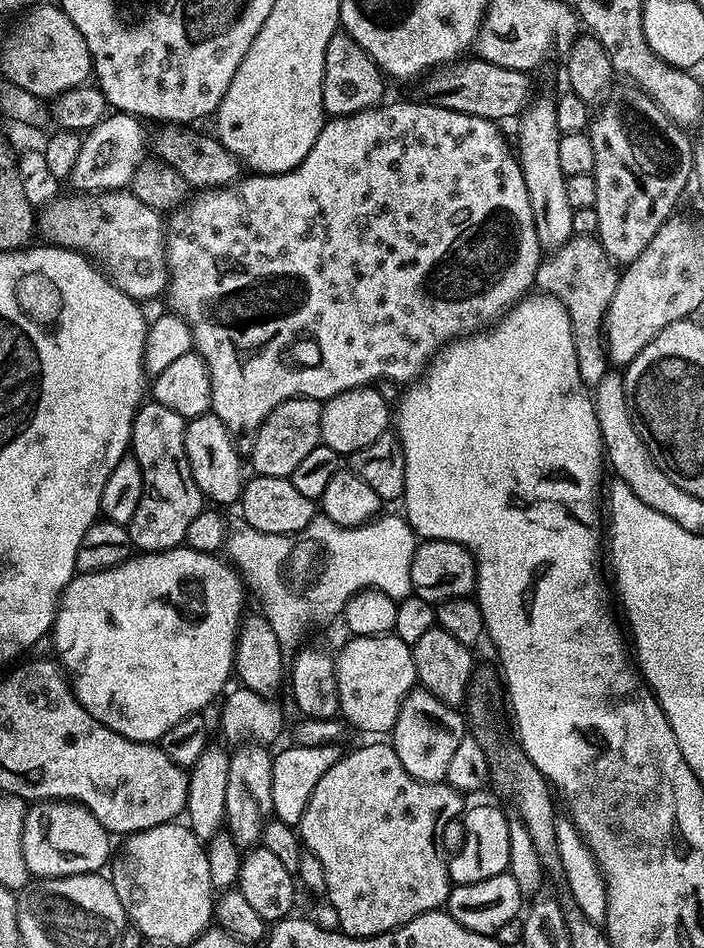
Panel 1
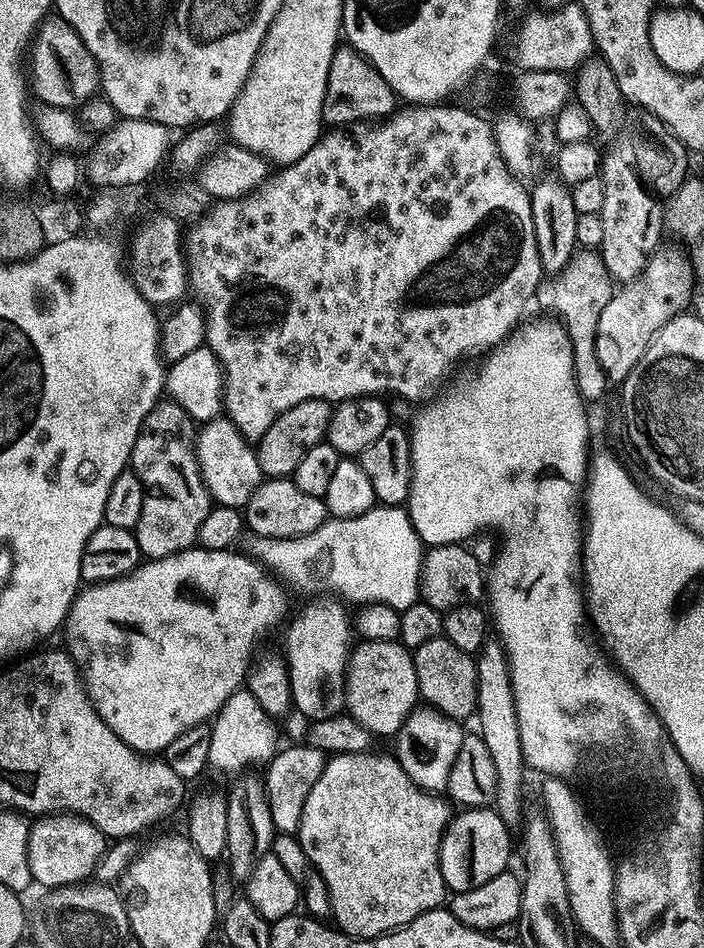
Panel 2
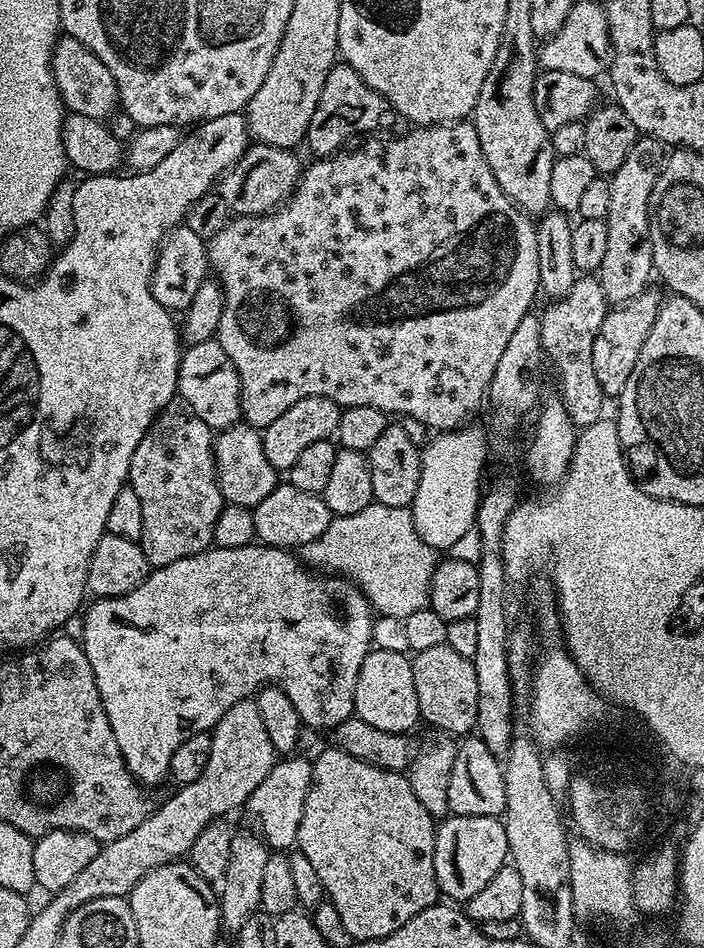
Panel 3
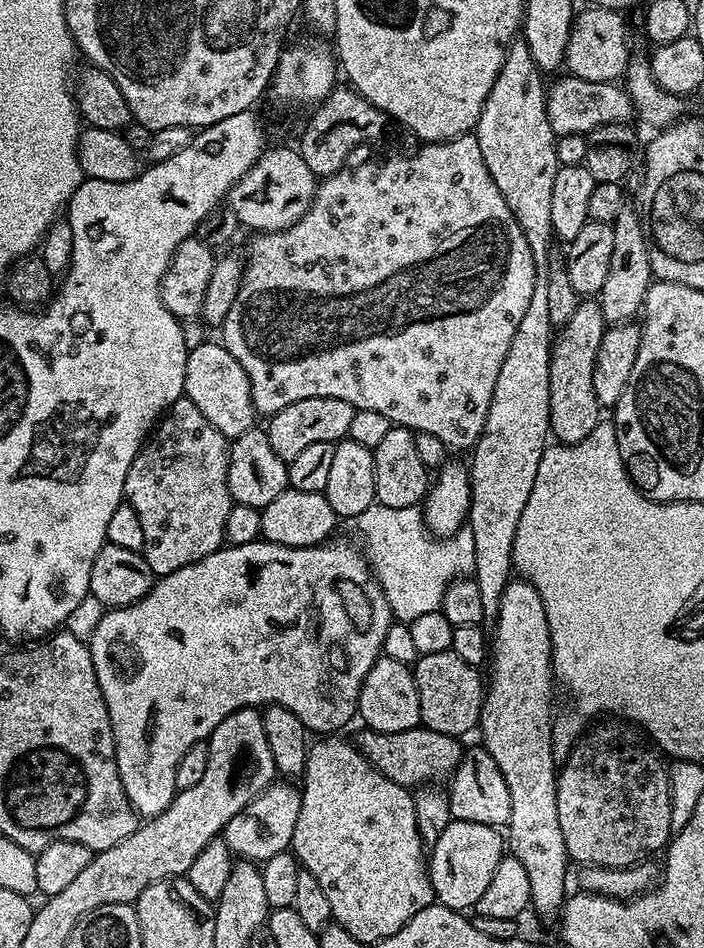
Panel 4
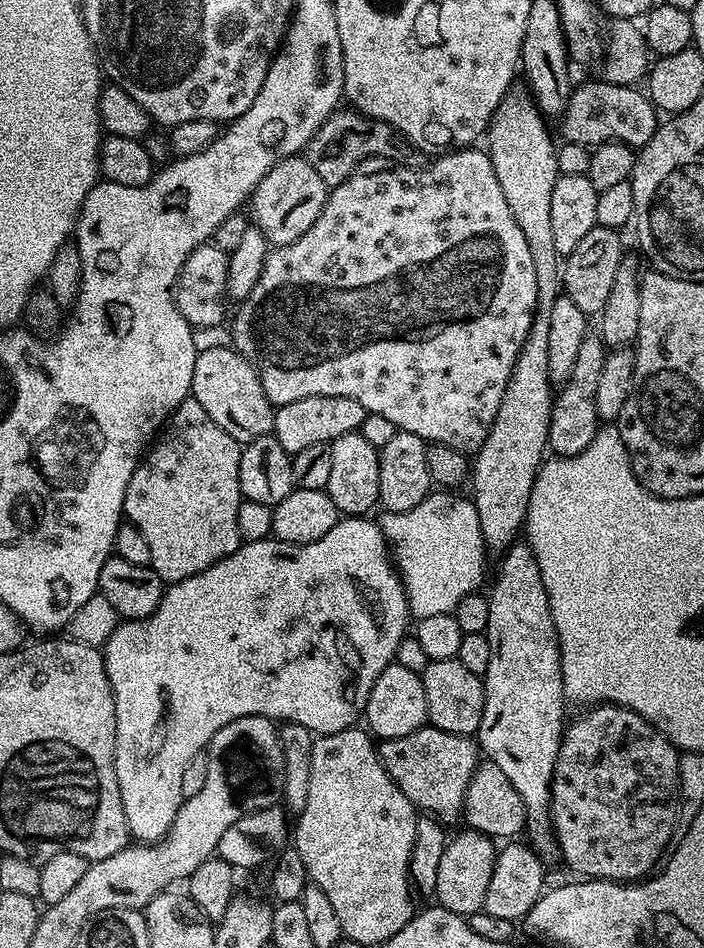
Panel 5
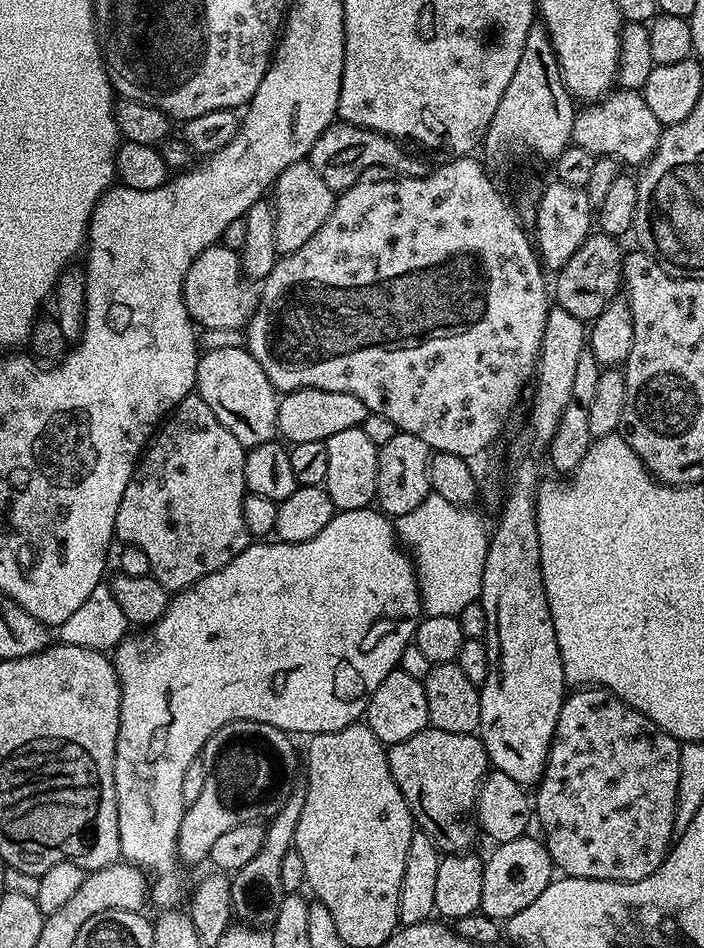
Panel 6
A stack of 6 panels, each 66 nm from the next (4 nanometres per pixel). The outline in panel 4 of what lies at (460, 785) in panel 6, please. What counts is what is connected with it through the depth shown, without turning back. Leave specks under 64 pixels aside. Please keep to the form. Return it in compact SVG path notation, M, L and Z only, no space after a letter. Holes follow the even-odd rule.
M364 726L361 727L361 732L354 737L354 743L357 750L364 755L375 768L386 778L390 778L394 782L398 782L403 788L412 790L417 786L428 786L433 782L440 782L445 778L451 777L455 772L456 767L460 765L460 757L462 755L461 741L454 736L446 734L438 734L434 730L417 726L410 730L398 730L397 732L379 732L373 728Z

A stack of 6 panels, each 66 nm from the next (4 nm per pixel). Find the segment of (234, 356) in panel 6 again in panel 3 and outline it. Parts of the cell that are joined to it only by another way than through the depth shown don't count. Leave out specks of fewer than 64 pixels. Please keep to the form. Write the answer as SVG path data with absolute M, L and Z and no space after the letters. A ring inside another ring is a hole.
M219 339L189 344L183 349L176 391L182 399L190 402L194 414L198 414L198 418L202 418L202 422L213 430L241 423L238 370L234 370L234 362L230 362L226 350L222 350Z

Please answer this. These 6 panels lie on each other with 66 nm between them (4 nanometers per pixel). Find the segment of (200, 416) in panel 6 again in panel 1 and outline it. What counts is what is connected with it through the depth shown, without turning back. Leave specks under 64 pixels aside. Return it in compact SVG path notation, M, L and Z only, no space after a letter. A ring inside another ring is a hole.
M145 402L136 409L136 417L132 423L131 455L136 457L144 479L144 493L138 502L138 510L134 510L134 518L128 523L128 537L132 539L133 549L141 553L165 552L171 548L181 547L187 541L187 531L194 518L205 511L206 498L198 490L198 482L194 482L194 474L190 470L190 462L186 458L186 417L170 410L170 406L162 406L155 402Z

